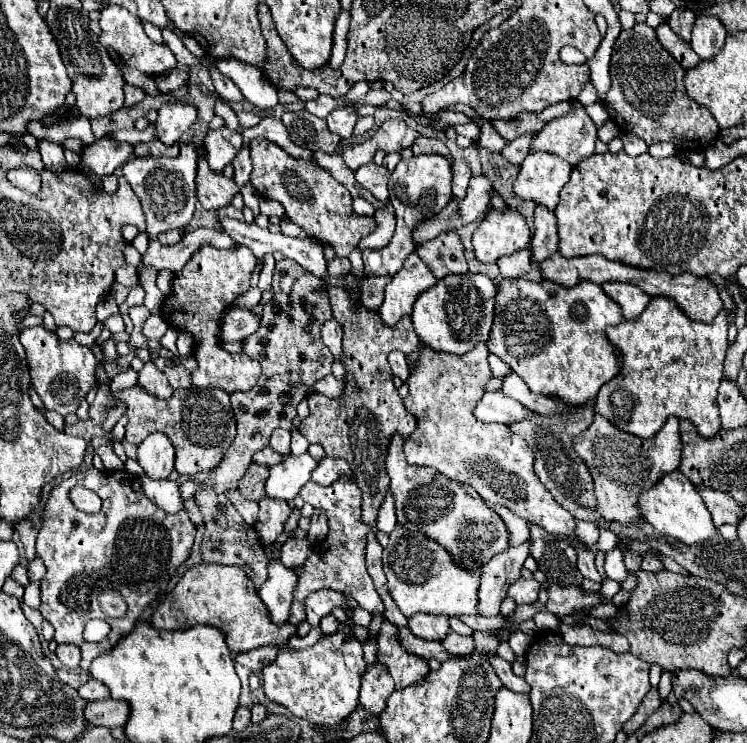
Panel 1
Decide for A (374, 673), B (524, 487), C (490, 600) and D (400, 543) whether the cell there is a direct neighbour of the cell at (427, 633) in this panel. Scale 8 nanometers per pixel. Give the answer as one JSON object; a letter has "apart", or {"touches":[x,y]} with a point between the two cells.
{"A":"apart","B":"apart","C":"apart","D":{"touches":[429,613]}}

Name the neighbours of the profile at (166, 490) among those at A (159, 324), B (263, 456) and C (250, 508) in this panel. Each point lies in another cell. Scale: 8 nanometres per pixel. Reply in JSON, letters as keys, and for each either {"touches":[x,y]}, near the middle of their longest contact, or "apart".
{"A":"apart","B":"apart","C":"apart"}

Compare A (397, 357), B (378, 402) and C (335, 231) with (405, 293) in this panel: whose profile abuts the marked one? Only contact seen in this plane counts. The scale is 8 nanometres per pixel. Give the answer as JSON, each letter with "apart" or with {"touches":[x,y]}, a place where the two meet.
{"A":"apart","B":{"touches":[389,324]},"C":"apart"}

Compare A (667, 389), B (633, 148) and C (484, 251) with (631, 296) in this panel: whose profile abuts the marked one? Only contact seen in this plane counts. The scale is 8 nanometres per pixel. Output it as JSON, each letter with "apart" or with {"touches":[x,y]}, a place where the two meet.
{"A":{"touches":[640,313]},"B":"apart","C":"apart"}

